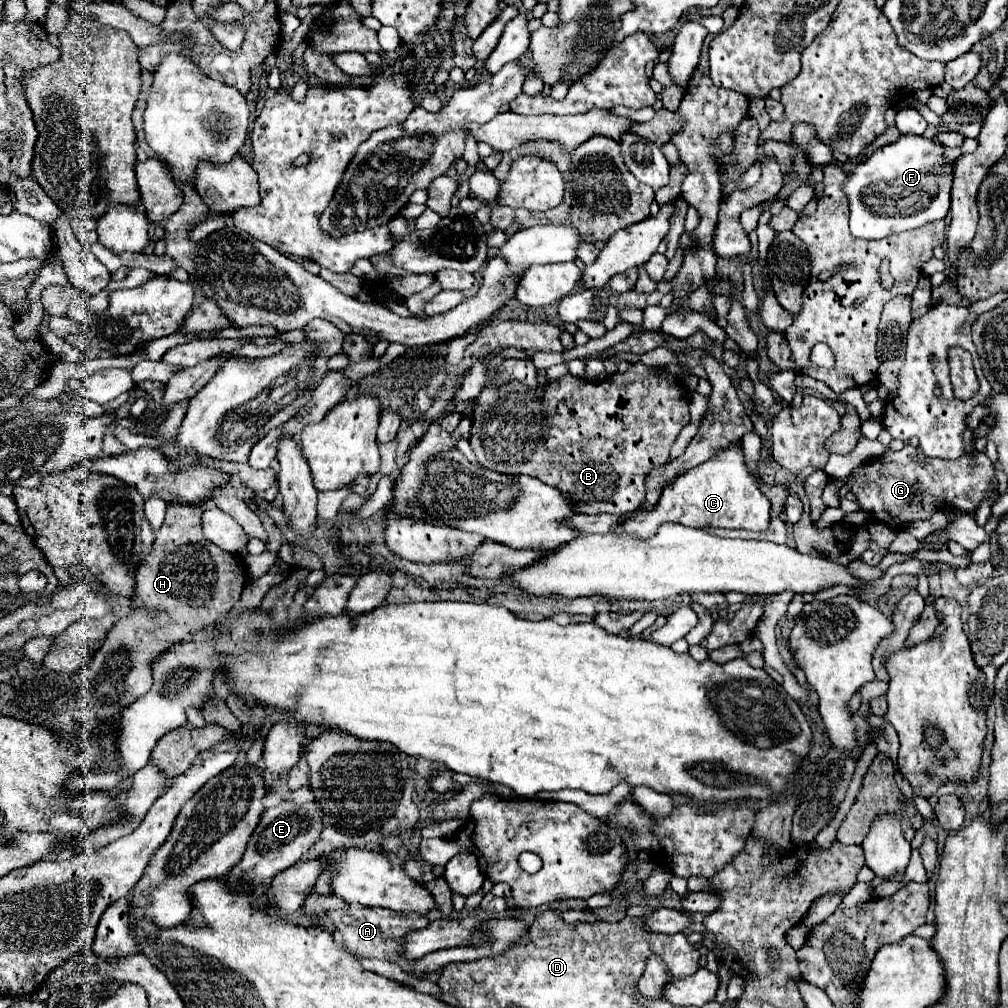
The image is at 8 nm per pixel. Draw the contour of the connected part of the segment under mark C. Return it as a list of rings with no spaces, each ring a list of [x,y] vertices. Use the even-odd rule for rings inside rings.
[[[729,446],[729,450],[721,450],[715,454],[715,458],[711,458],[709,462],[689,470],[687,474],[679,476],[675,480],[673,486],[667,486],[659,498],[659,504],[655,504],[649,512],[647,510],[639,510],[633,512],[625,522],[621,522],[617,526],[617,534],[629,534],[635,536],[637,540],[645,540],[647,536],[655,536],[657,528],[663,522],[675,522],[675,524],[683,524],[683,526],[691,526],[691,528],[745,528],[745,530],[755,530],[761,532],[769,526],[769,500],[765,500],[763,492],[757,488],[757,480],[759,476],[751,474],[749,468],[745,466],[743,460],[743,450],[741,446]]]

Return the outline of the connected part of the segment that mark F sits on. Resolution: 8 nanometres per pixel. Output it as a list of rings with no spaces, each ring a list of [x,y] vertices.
[[[901,134],[893,144],[875,150],[863,164],[847,172],[845,194],[851,208],[851,234],[865,240],[913,230],[949,214],[953,162],[945,160],[943,146],[917,134]]]

